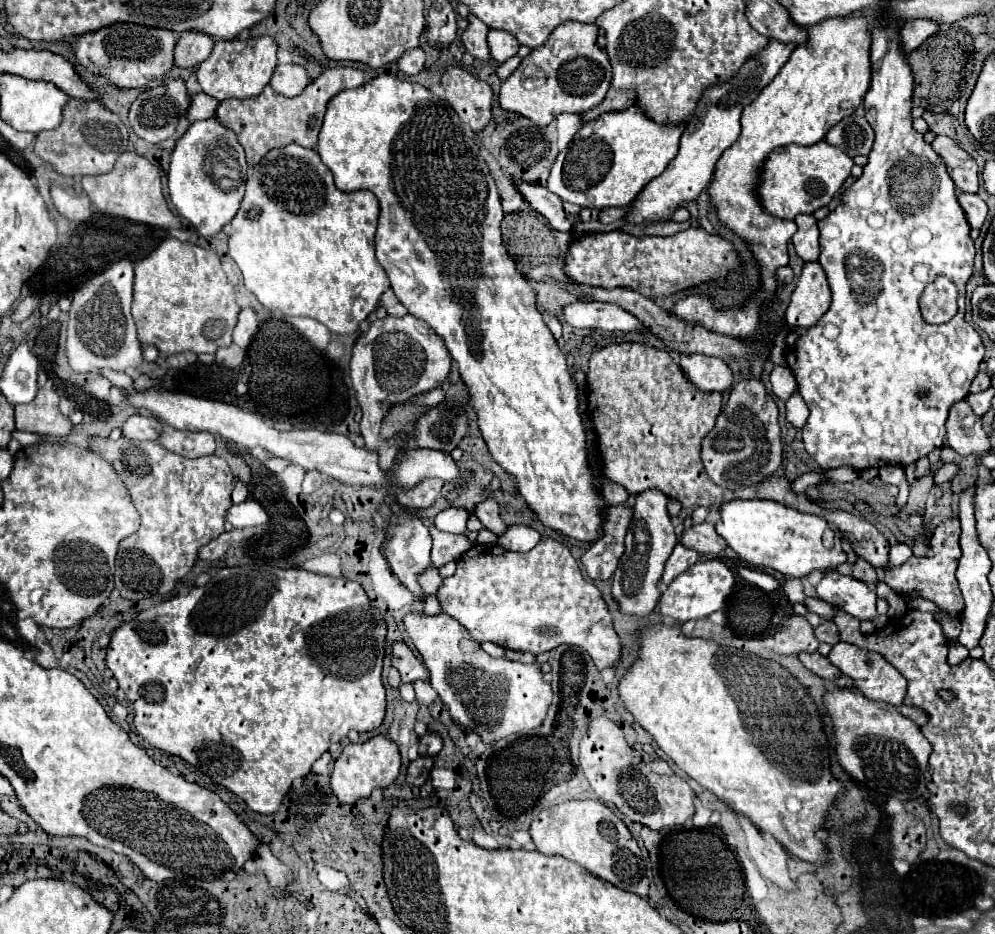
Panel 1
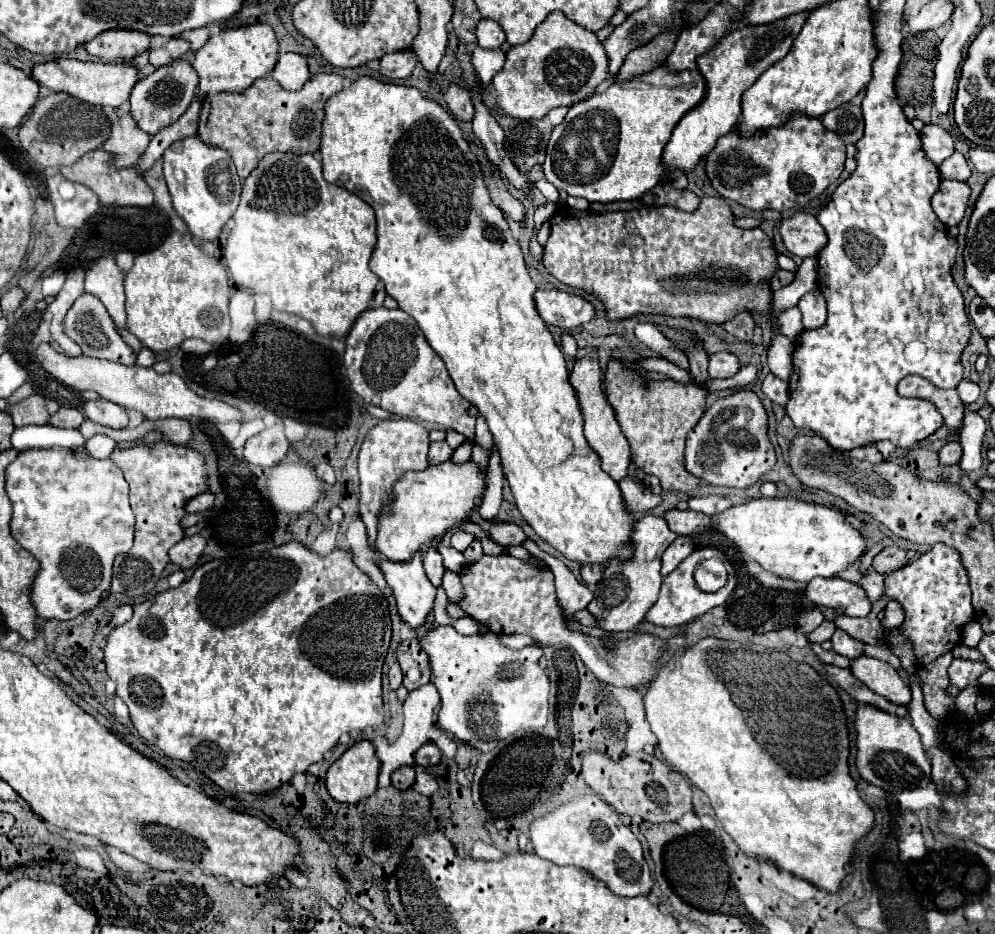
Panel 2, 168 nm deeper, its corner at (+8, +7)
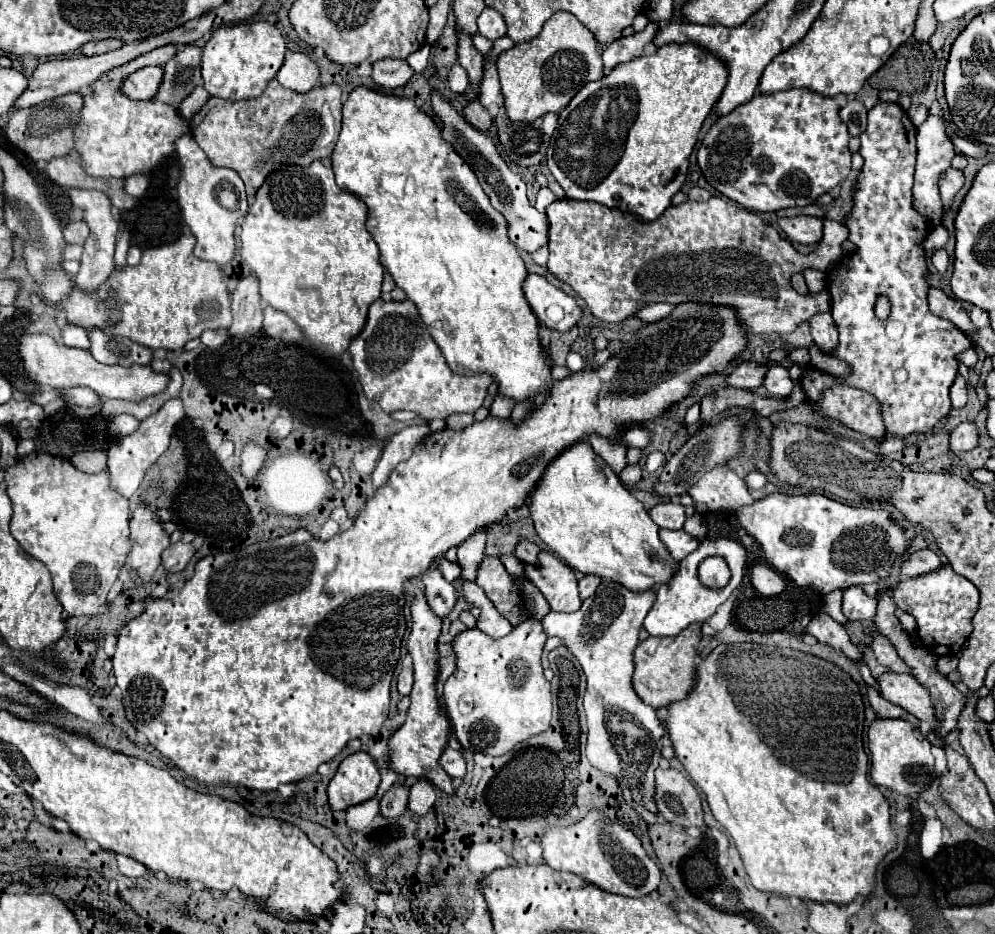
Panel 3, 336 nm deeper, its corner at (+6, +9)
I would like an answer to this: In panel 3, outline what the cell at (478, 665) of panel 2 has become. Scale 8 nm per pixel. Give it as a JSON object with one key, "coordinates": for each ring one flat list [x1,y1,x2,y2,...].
{"coordinates":[[534,618,524,620,508,636,498,640,476,628,464,630,454,638,456,670,444,682,442,698,454,734,464,750,502,756,514,744,550,726,552,694,540,664,546,638,540,622]]}

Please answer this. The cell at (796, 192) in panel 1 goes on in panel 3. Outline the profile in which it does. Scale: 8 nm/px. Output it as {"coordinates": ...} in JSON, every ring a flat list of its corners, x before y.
{"coordinates":[[790,90,774,94,758,94,750,102,738,106,732,114,712,122,708,134,698,148,698,166,720,194,754,212,776,212,790,206,808,206,850,172,848,130,838,116,836,100,826,100,816,92]]}

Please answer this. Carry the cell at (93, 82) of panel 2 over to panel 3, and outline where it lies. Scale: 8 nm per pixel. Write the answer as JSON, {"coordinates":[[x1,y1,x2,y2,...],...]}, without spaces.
{"coordinates":[[148,66,148,68,140,68,136,72,132,72,122,84,120,84,120,92,124,96,130,96,132,100,150,100,162,80,162,68,160,66]]}

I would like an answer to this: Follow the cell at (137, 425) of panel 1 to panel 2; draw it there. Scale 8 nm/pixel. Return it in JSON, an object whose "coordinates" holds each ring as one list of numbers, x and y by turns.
{"coordinates":[[94,400,84,404,84,416,92,422,112,426,112,428,126,428,128,416,126,410,108,402,108,400]]}

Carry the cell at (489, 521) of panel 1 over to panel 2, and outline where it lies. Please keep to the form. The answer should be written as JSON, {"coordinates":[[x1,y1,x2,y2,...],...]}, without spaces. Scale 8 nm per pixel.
{"coordinates":[[492,524,490,528,490,536,496,544,500,546,522,546,526,542,526,534,522,532,520,526,516,524]]}

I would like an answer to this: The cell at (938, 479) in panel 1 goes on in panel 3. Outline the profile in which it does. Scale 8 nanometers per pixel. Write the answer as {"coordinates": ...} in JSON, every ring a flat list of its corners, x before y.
{"coordinates":[[962,422,950,434,950,452,968,452,978,444,978,430,972,422]]}

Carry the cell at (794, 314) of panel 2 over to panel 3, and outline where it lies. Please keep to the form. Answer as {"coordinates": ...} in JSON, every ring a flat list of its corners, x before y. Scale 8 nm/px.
{"coordinates":[[712,196,708,202,682,202,678,206,670,206,654,222,642,222,636,216,630,216,630,212,580,200,556,200,546,208,546,214,550,222,548,270,556,278,572,286,574,292,584,298,596,318,614,324,624,322,640,308,656,302,674,306,684,302,702,302,734,310,738,322,748,332,792,334,814,312,827,312,831,309,830,294,826,289,816,296,802,296,794,292,790,286,792,274,804,268,827,272,842,258,840,246,848,236,846,228,840,222,826,220,822,244,812,254,802,256,770,224,762,222,756,214,740,208,736,202,720,196]]}

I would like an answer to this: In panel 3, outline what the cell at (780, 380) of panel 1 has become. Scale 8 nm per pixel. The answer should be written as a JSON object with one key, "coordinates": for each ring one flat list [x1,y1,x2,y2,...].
{"coordinates":[[770,366,764,378,764,388,772,398,788,398,794,390,794,380,784,366]]}

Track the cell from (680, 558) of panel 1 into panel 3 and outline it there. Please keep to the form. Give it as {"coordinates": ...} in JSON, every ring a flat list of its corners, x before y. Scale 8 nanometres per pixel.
{"coordinates":[[660,530,660,540,668,548,674,562,680,562,682,558,686,558,690,552,694,552,698,548,698,540,692,538,690,534,686,534,684,530,676,530,676,532]]}

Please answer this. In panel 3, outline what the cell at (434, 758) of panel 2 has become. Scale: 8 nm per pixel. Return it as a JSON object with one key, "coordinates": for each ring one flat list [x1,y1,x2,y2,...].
{"coordinates":[[446,748,442,752,442,756,440,756,438,762,440,762,440,766,444,768,444,772,448,776,452,776,452,778,464,778,464,774,466,774,466,762,464,762,464,758,462,758,460,752,456,752,452,748]]}

